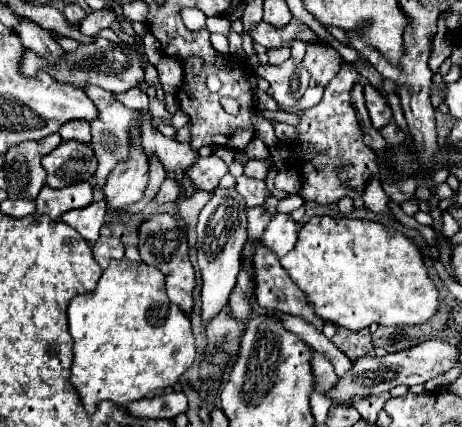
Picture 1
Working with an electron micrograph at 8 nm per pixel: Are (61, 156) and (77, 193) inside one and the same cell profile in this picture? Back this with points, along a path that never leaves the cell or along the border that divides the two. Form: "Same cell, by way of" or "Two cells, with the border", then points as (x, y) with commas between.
Two cells, with the border (45, 185), (50, 186), (54, 189), (59, 189), (65, 188), (65, 186), (70, 186), (71, 184), (81, 183), (84, 181), (91, 181)

